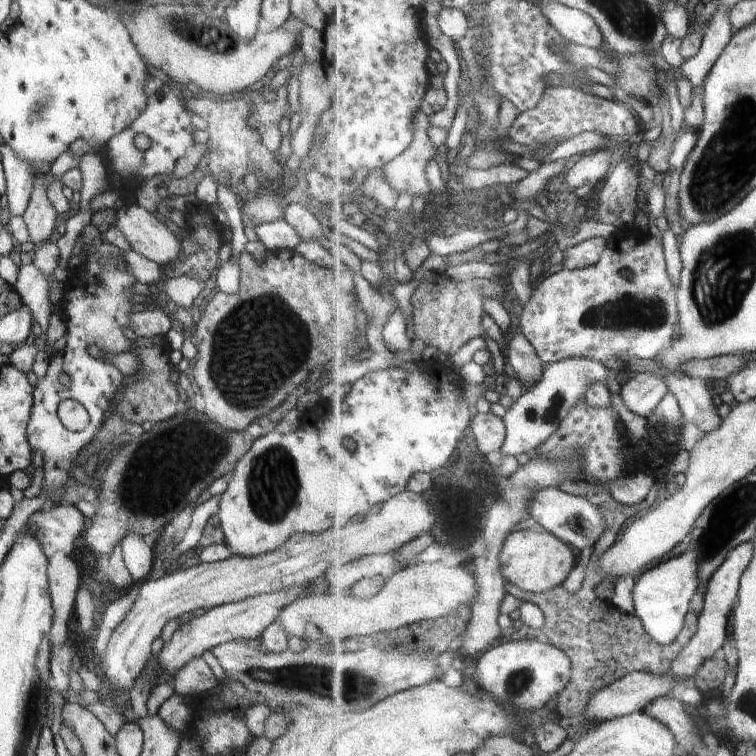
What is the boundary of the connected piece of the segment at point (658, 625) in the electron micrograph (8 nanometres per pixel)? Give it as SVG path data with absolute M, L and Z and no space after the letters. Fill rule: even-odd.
M689 546L680 555L646 571L637 579L636 588L634 588L635 614L642 618L646 630L658 644L672 644L682 632L690 612L690 602L694 600L700 584L698 566L700 566L698 556L694 556Z

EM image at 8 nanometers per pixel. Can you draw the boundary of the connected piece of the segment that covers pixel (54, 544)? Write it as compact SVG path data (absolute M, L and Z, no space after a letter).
M75 505L53 506L27 517L28 528L47 557L57 552L70 557L88 523Z

